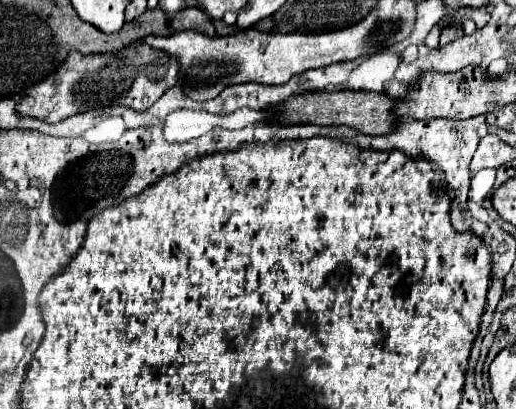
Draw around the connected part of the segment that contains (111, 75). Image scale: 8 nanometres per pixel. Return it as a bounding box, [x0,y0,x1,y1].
[17,43,179,123]

